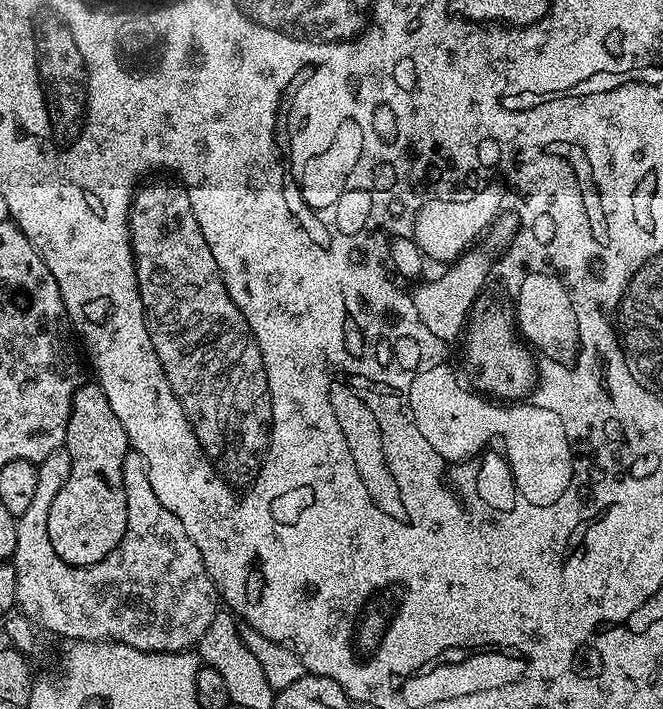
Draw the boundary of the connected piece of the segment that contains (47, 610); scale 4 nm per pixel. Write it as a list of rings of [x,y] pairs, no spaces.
[[[130,450],[124,459],[128,525],[126,534],[122,534],[122,542],[118,542],[118,546],[114,546],[114,550],[110,550],[102,562],[85,568],[75,568],[72,564],[62,562],[62,558],[54,554],[54,546],[50,546],[50,502],[54,502],[58,490],[62,490],[66,478],[70,478],[68,451],[55,452],[50,454],[50,458],[40,461],[34,499],[26,514],[16,521],[16,545],[10,562],[18,574],[16,602],[19,611],[33,625],[41,629],[44,627],[56,636],[65,636],[68,642],[112,640],[115,644],[134,646],[147,652],[186,652],[195,649],[202,634],[206,634],[206,626],[214,622],[218,611],[218,593],[202,562],[202,554],[198,554],[198,546],[194,546],[194,542],[190,542],[190,534],[186,534],[186,526],[182,526],[182,522],[178,522],[178,518],[170,514],[162,502],[158,502],[158,494],[154,494],[154,486],[150,486],[146,458]]]

